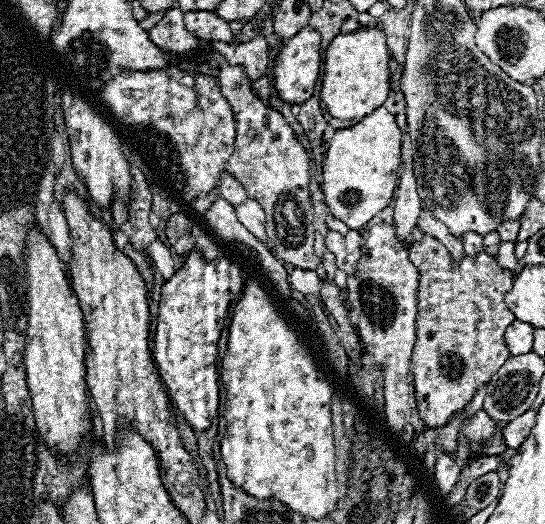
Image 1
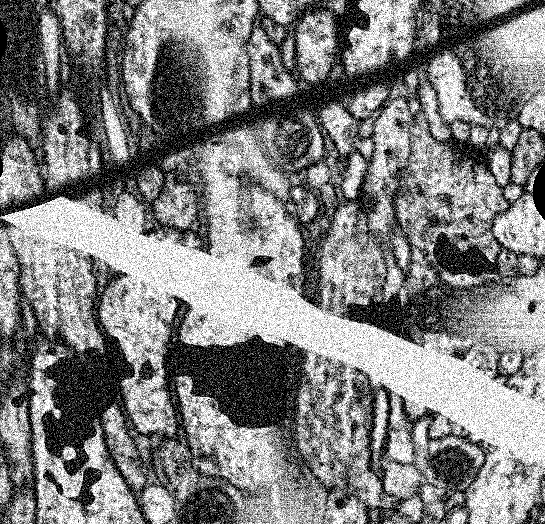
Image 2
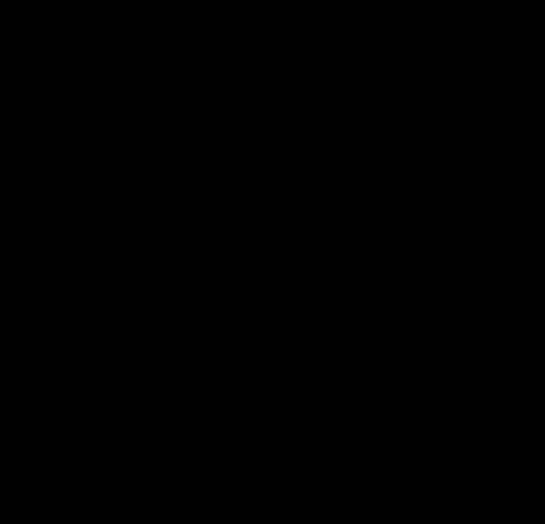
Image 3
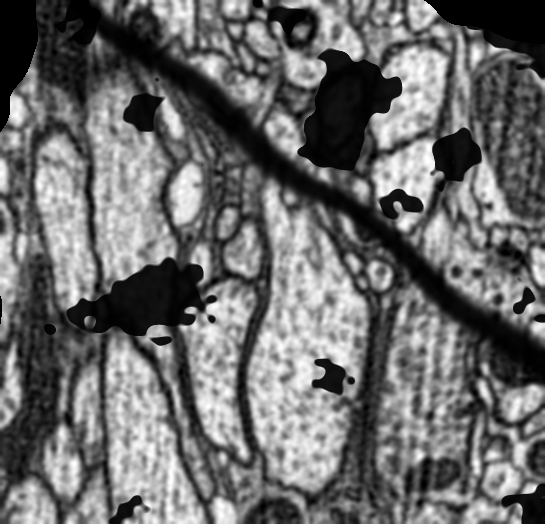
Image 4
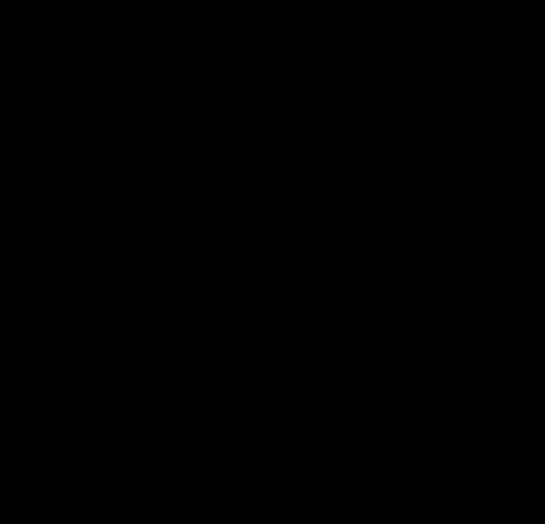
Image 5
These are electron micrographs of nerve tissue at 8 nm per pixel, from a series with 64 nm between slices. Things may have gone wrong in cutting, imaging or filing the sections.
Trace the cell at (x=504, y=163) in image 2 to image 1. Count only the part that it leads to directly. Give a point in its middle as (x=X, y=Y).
(x=507, y=261)

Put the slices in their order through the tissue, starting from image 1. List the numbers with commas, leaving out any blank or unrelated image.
1, 2, 4

